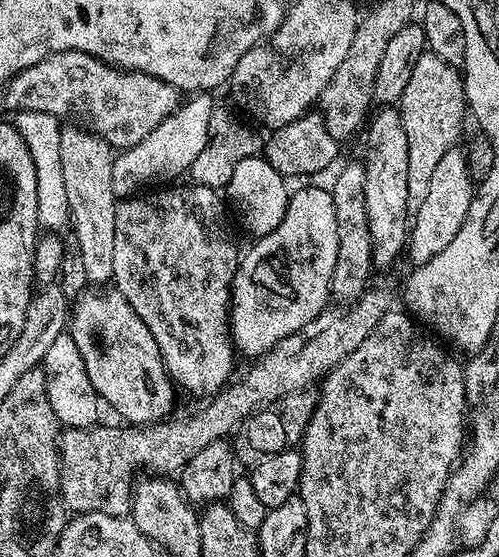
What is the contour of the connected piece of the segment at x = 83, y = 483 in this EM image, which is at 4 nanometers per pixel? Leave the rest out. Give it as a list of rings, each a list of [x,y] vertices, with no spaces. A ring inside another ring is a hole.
[[[373,287],[348,306],[326,307],[325,311],[311,318],[303,330],[295,330],[295,334],[280,340],[271,351],[256,357],[242,380],[234,379],[226,384],[190,416],[121,428],[66,427],[59,436],[61,498],[65,501],[66,509],[73,514],[98,512],[128,517],[133,510],[133,489],[139,474],[146,472],[168,477],[180,473],[181,467],[191,462],[199,450],[211,446],[211,442],[216,440],[232,437],[251,413],[267,408],[275,402],[275,398],[283,398],[292,392],[304,392],[316,385],[329,375],[331,369],[339,366],[347,354],[362,344],[363,338],[367,338],[367,334],[379,326],[379,322],[393,307],[392,294],[385,288]]]

